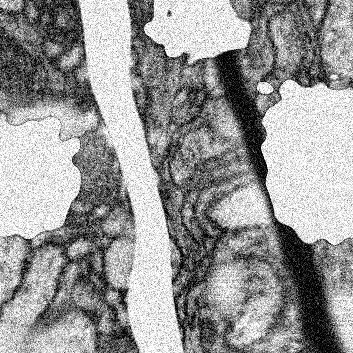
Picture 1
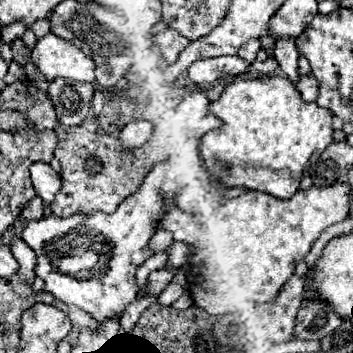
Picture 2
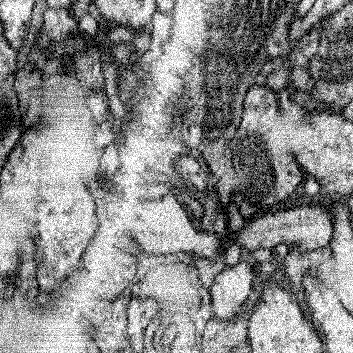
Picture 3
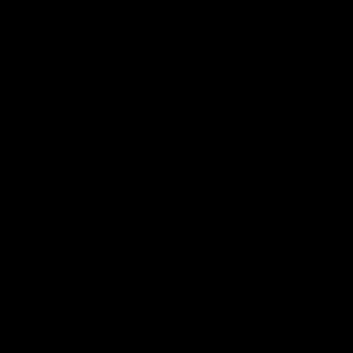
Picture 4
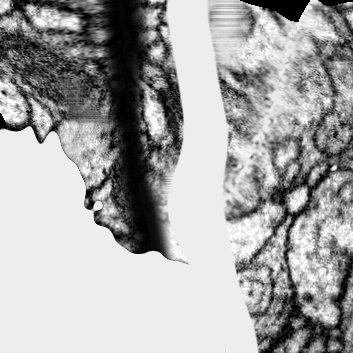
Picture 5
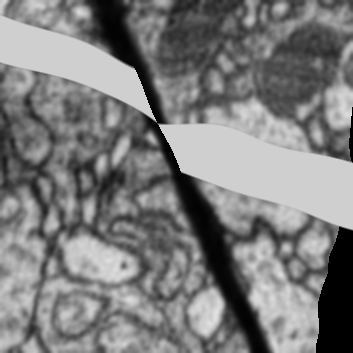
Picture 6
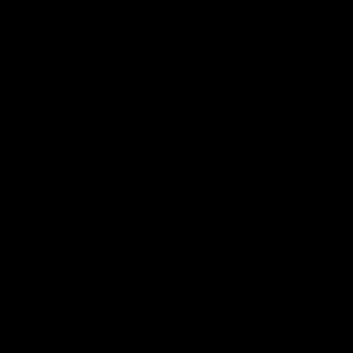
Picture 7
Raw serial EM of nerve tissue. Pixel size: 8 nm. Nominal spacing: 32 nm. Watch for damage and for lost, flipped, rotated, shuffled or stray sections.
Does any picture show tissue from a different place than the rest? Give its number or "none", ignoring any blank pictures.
2

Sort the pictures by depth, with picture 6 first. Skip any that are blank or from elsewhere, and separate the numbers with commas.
6, 1, 5, 3

